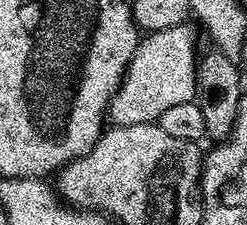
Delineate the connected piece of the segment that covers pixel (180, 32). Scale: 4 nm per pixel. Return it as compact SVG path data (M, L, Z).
M184 22L177 26L169 26L165 30L148 32L139 41L139 48L123 75L115 96L109 105L109 120L112 125L124 128L134 124L154 124L173 106L181 102L195 100L197 96L197 55L195 56L195 32L190 28L190 23Z

